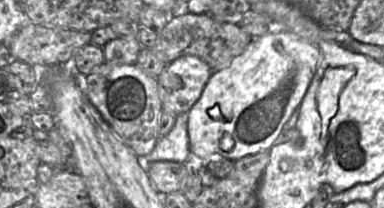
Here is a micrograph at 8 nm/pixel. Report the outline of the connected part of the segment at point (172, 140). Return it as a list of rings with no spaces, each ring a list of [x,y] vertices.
[[[188,113],[177,115],[175,125],[165,136],[160,137],[154,149],[141,158],[145,168],[155,161],[175,161],[190,163],[192,159],[187,130]]]

